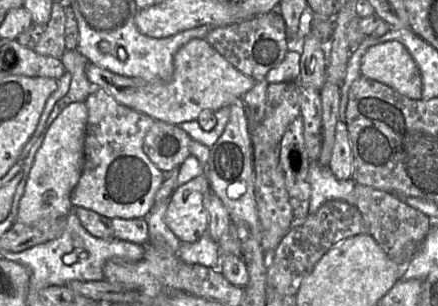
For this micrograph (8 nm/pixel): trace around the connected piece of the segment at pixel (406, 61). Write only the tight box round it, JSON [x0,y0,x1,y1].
[361,41,421,99]

